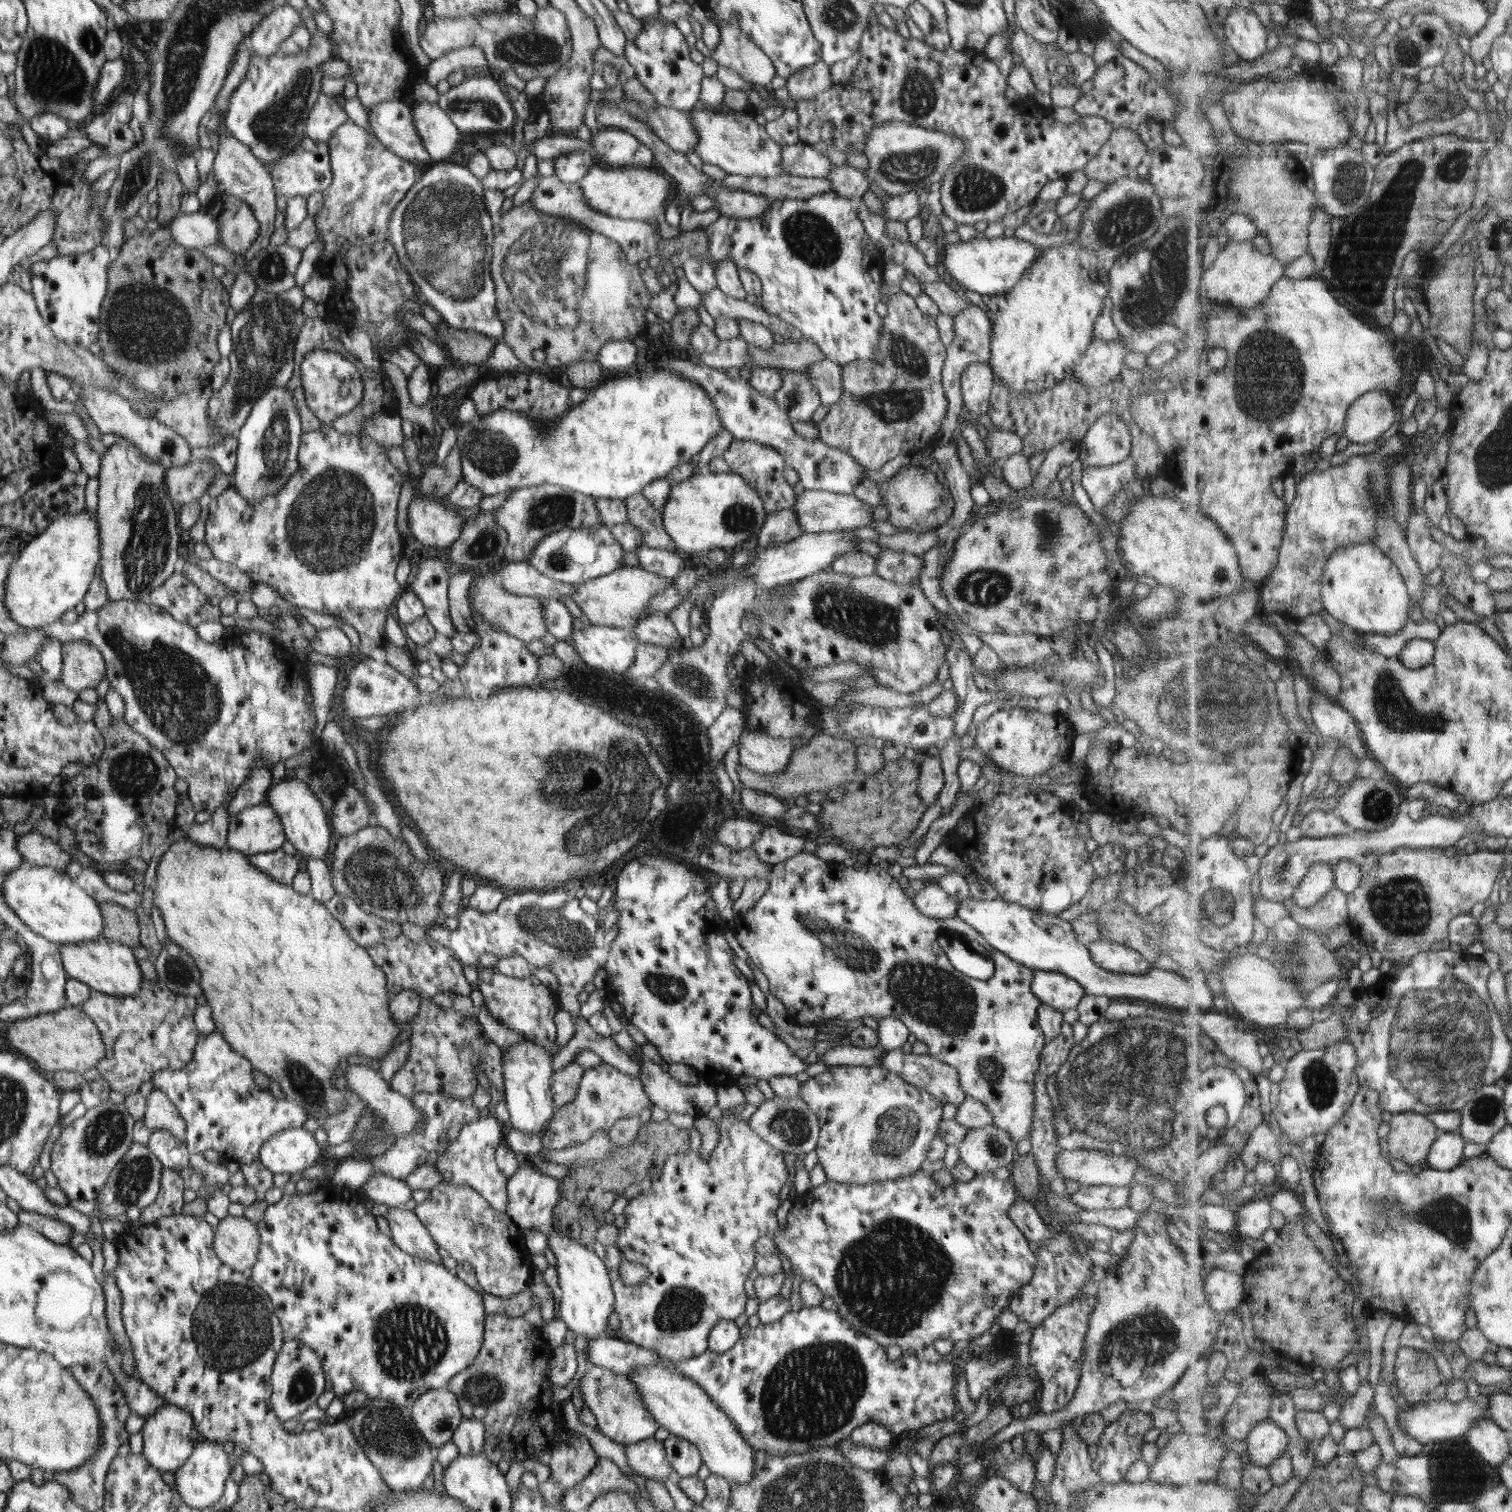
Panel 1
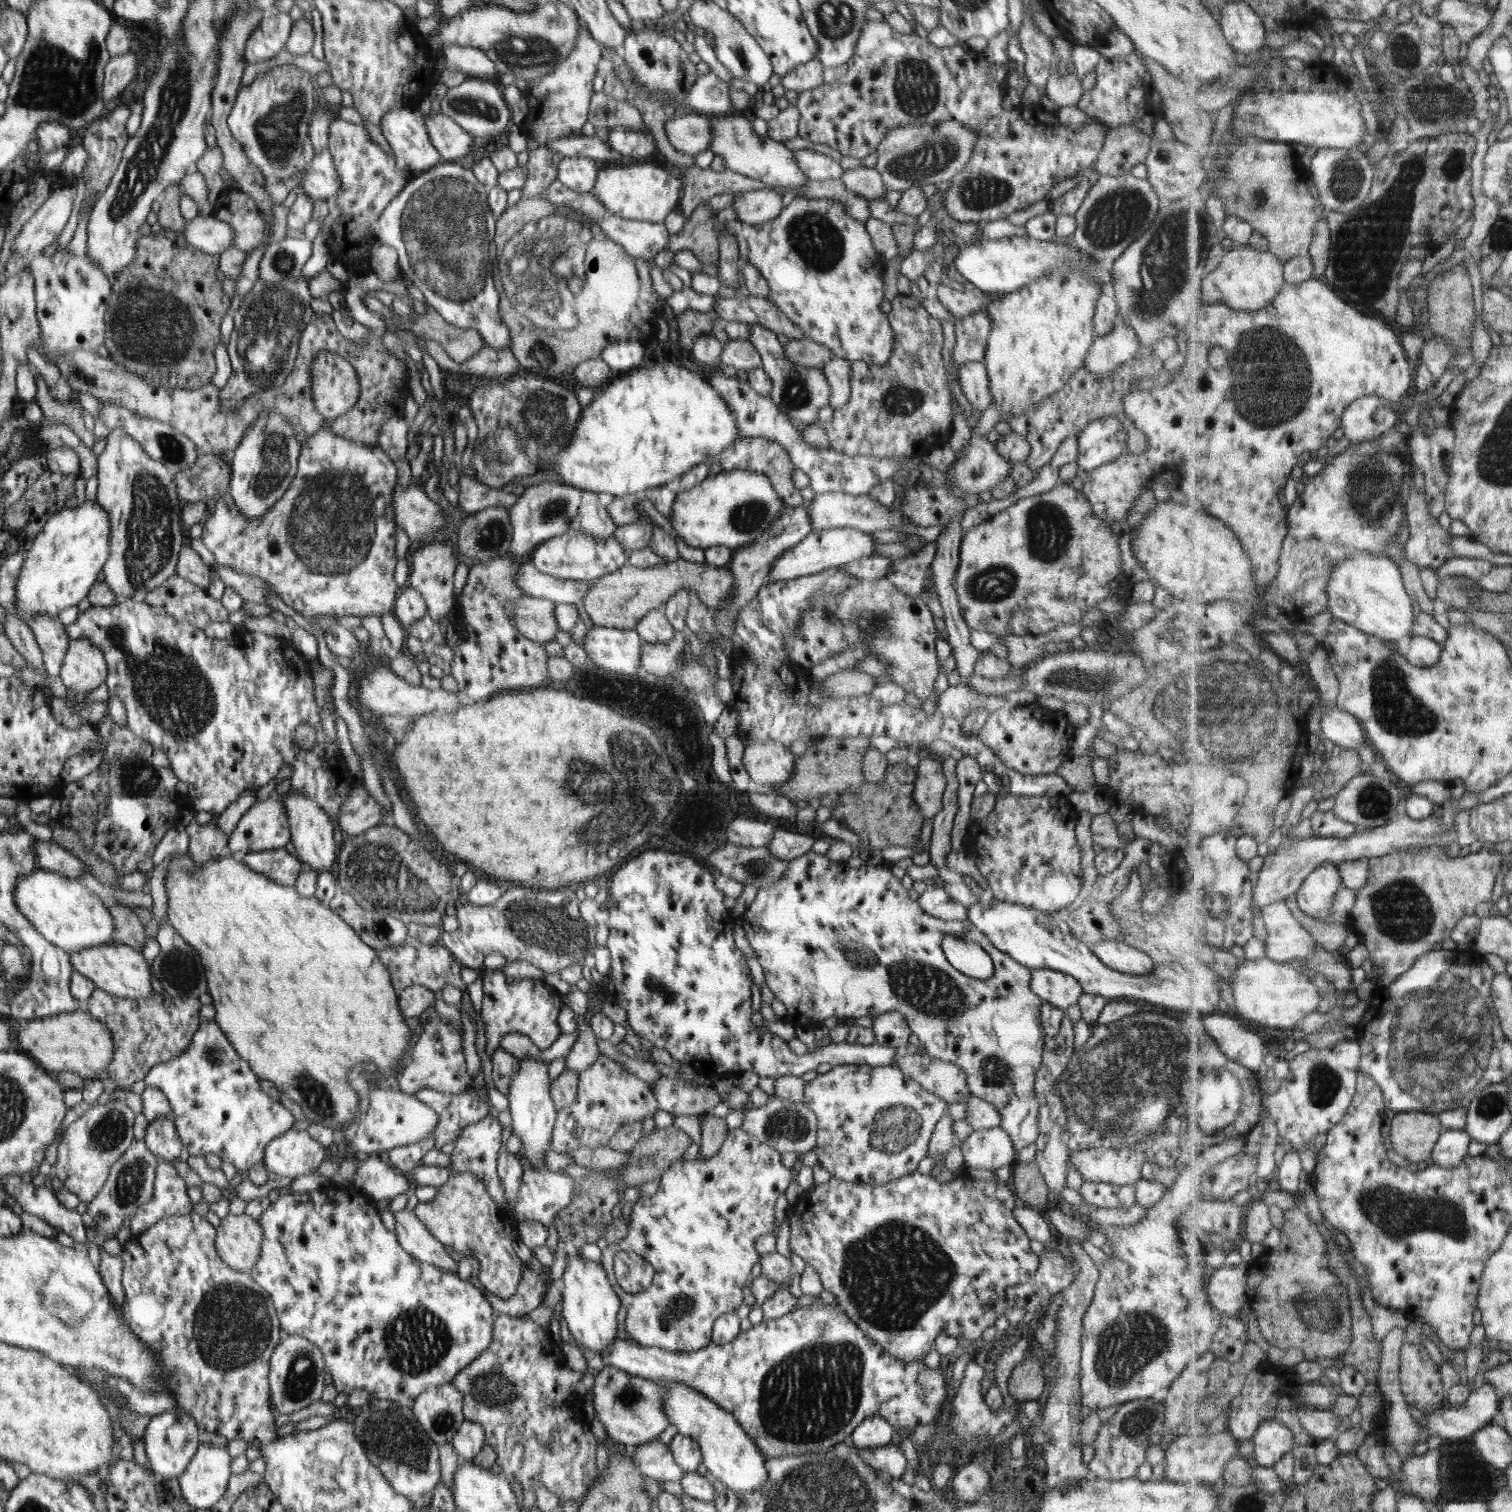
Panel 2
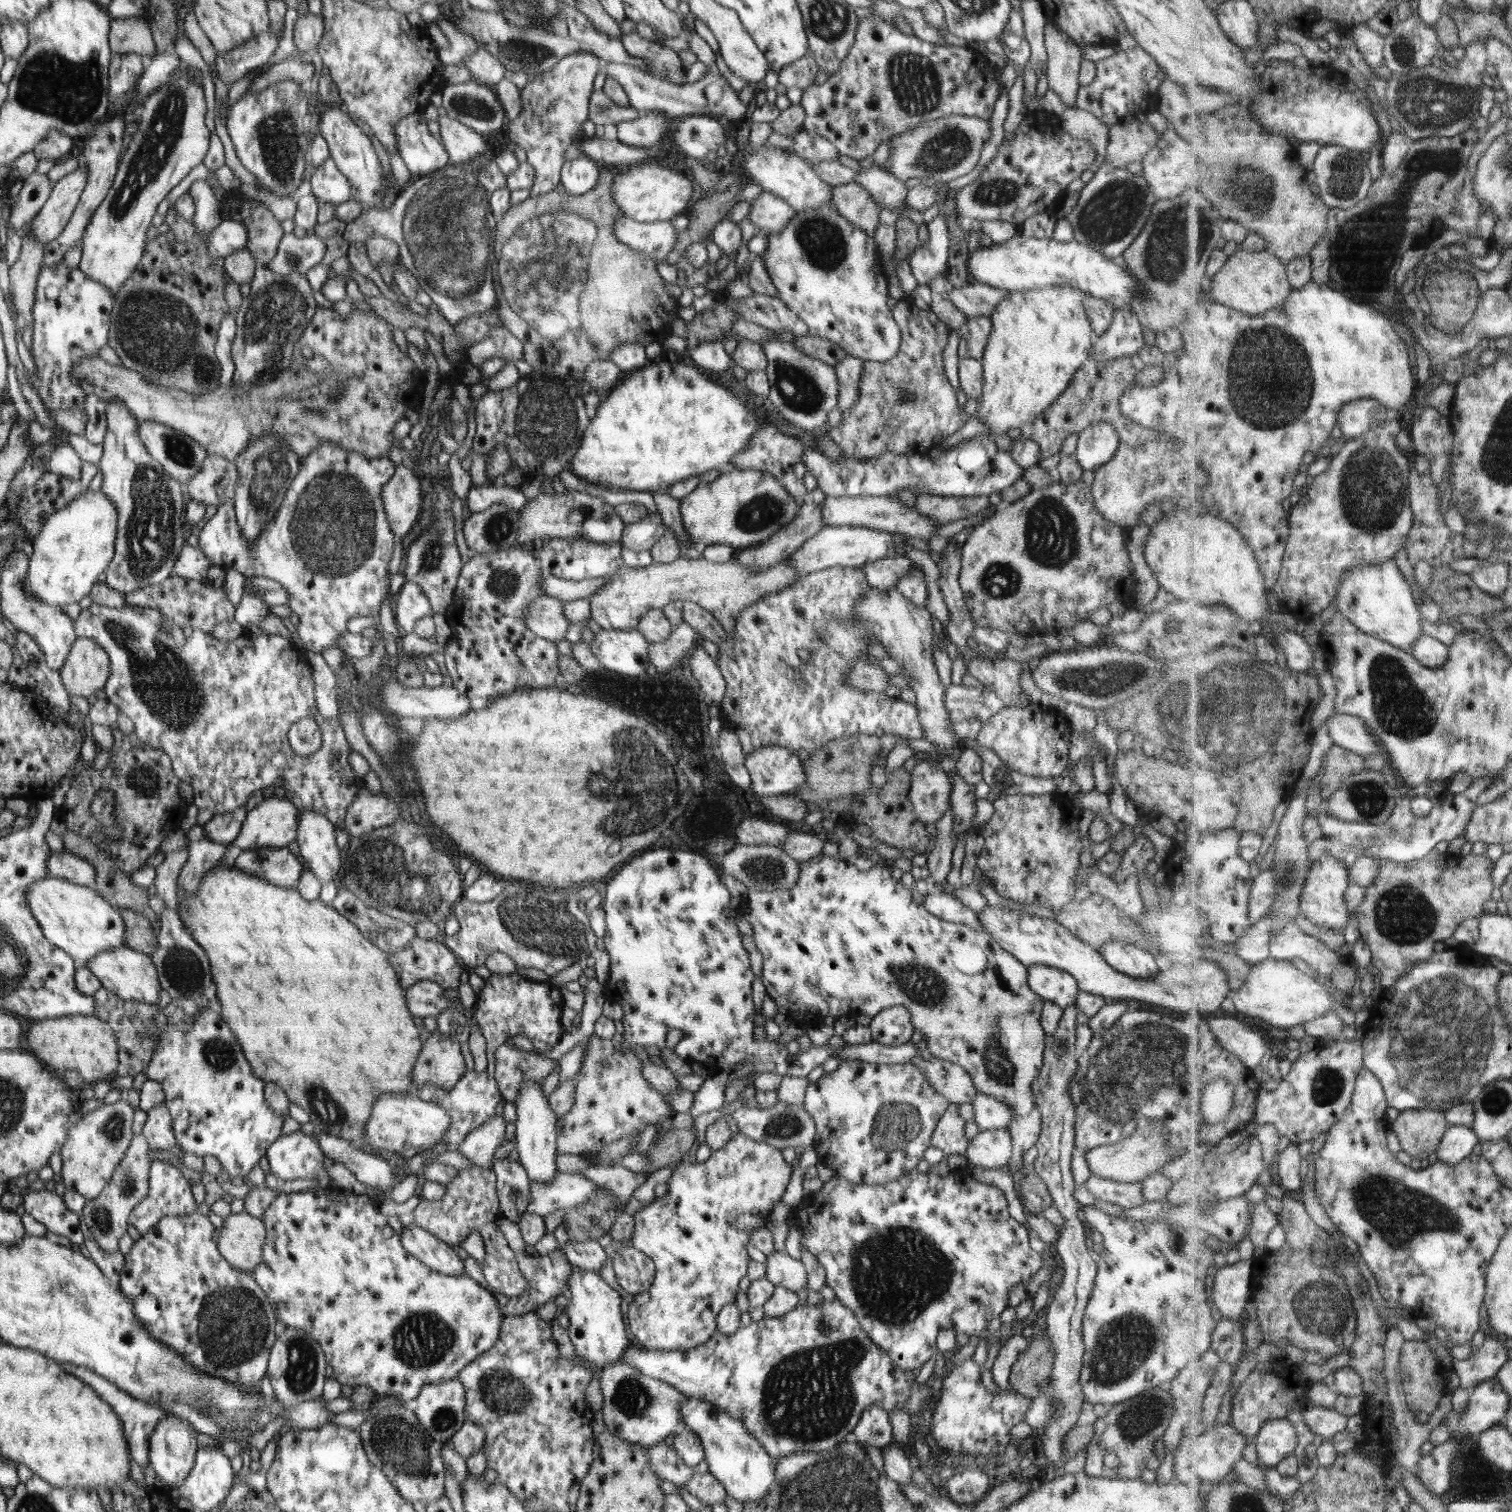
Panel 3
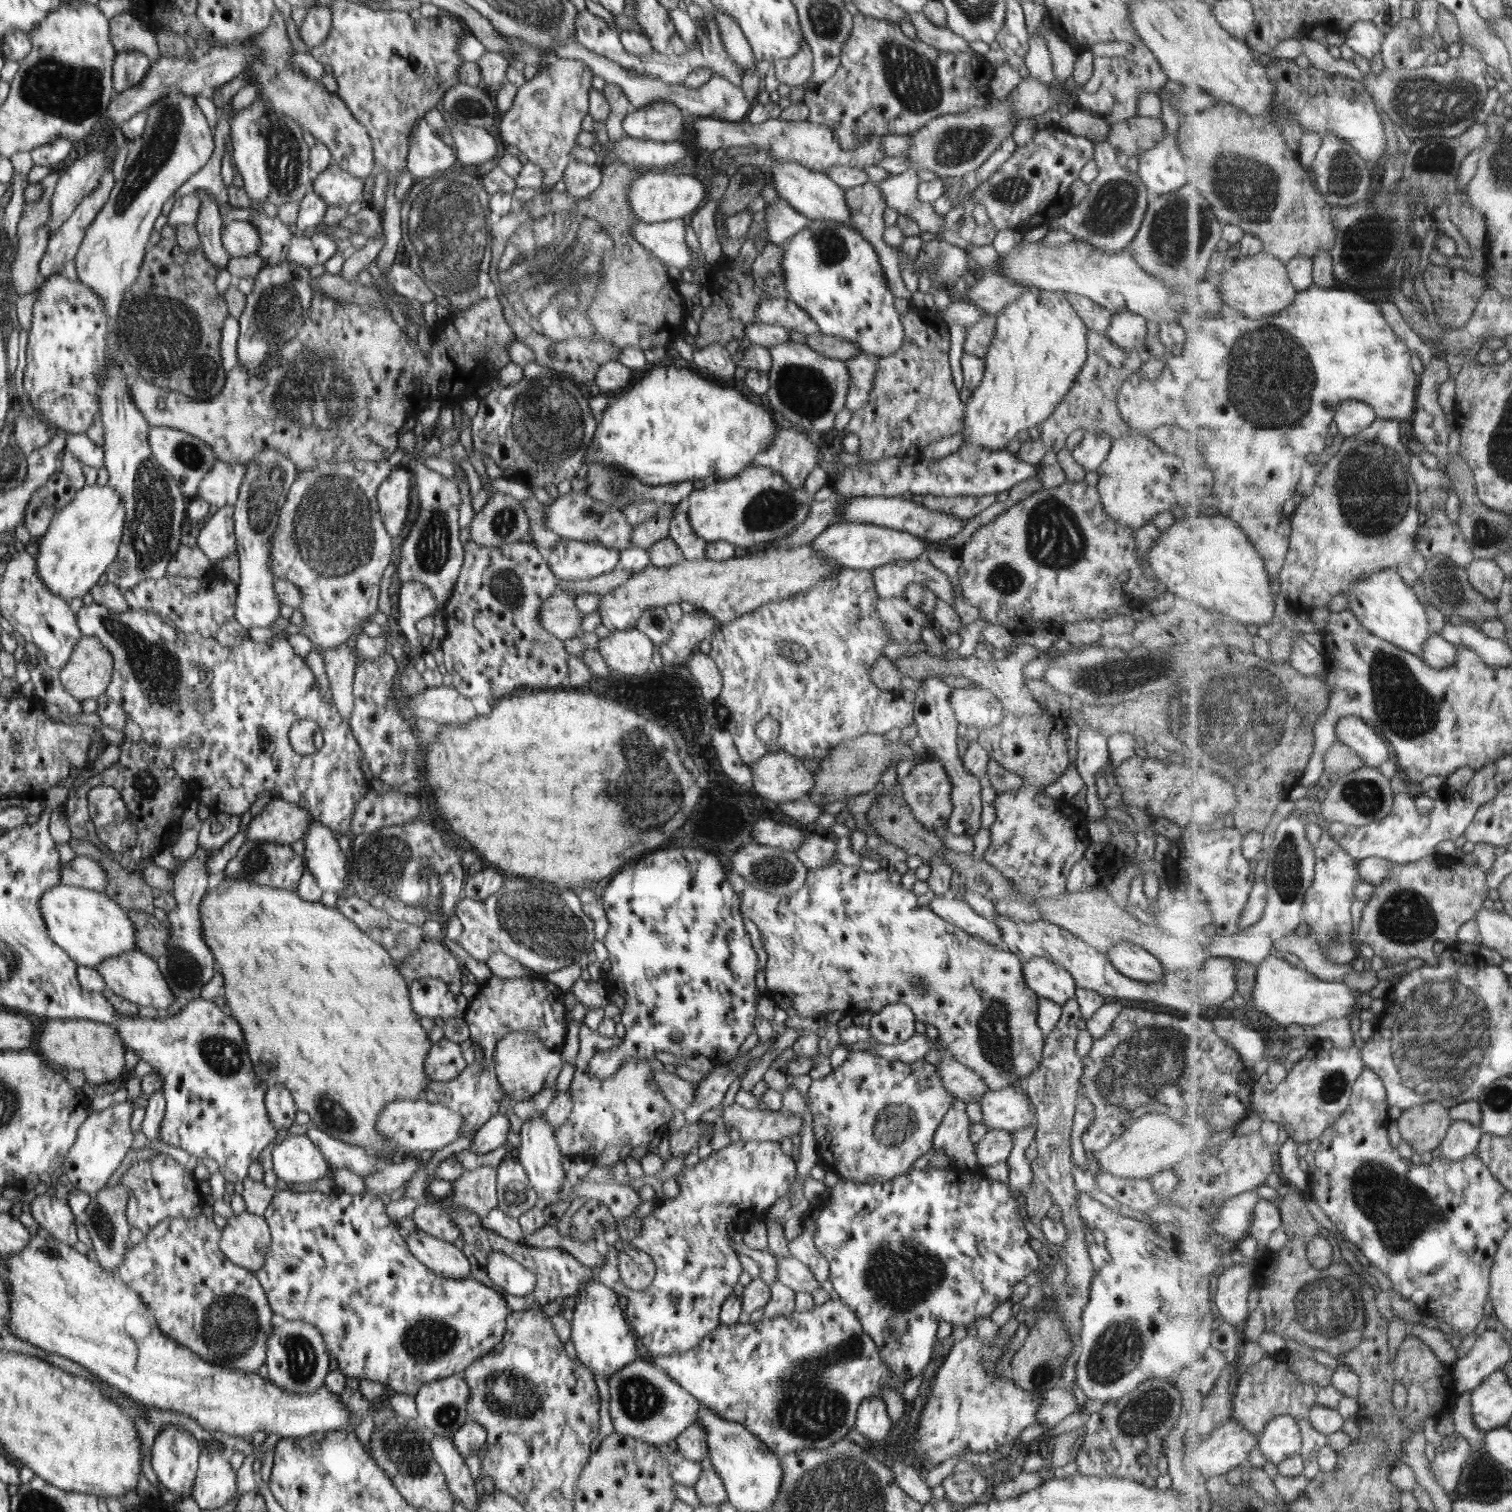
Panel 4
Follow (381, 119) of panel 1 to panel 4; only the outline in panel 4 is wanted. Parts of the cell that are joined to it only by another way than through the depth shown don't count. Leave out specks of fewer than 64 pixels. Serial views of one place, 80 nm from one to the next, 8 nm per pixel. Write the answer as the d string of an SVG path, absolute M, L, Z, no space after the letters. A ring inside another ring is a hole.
M419 118L411 130L408 140L407 170L415 181L459 168L452 147L432 133L426 119Z

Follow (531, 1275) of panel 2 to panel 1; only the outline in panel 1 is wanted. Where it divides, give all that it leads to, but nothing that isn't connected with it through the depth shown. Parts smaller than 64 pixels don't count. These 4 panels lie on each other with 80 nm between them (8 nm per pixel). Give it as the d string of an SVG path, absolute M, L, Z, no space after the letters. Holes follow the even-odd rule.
M474 1282L474 1290L478 1290L483 1298L485 1309L488 1315L499 1314L509 1317L522 1317L532 1307L532 1282L530 1287L526 1287L518 1294L509 1297L497 1297L490 1295L486 1291L482 1292L482 1287Z

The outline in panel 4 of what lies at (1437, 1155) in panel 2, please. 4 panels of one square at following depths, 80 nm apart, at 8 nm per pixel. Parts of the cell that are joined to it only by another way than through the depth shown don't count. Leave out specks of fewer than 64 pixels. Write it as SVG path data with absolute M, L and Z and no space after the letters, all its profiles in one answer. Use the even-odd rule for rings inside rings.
M1460 1120L1450 1130L1441 1152L1454 1161L1464 1160L1472 1154L1478 1154L1484 1138L1485 1130L1482 1126Z

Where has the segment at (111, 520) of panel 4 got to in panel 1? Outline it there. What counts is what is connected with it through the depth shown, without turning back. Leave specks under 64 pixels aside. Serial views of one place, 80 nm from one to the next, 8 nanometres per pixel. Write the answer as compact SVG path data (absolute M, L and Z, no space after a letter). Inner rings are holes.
M85 510L81 513L64 513L61 517L54 519L43 533L31 539L21 552L17 560L11 566L9 578L7 578L7 593L4 602L10 611L11 617L18 626L26 630L39 630L44 632L52 626L60 623L60 616L76 604L82 602L84 594L88 593L88 586L94 578L96 566L102 561L102 538L101 528L97 514Z

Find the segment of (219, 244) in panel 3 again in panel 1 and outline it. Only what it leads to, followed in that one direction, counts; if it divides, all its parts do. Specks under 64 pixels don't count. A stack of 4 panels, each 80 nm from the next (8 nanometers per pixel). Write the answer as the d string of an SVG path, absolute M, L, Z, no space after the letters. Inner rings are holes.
M204 210L194 214L180 214L167 227L174 240L182 246L203 250L219 244L220 226Z

